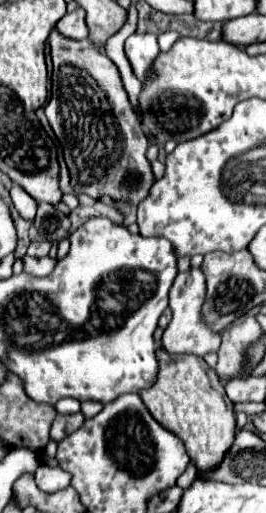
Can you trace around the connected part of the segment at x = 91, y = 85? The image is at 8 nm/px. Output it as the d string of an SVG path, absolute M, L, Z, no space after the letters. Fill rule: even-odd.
M52 30L50 38L50 48L52 48L52 62L54 62L54 72L52 72L52 98L46 104L46 118L62 144L64 150L64 160L68 164L70 176L72 176L72 186L76 192L84 192L98 200L100 196L110 196L116 202L130 202L138 206L144 198L146 192L150 190L150 184L154 184L152 168L150 162L146 160L146 150L148 150L148 138L142 130L140 118L134 112L126 90L122 86L120 74L116 64L106 56L104 48L98 44L92 44L90 40L70 40Z

